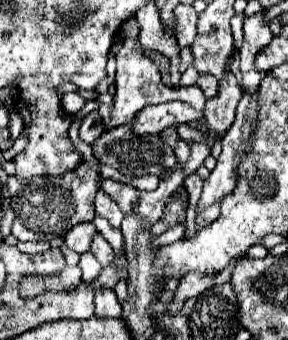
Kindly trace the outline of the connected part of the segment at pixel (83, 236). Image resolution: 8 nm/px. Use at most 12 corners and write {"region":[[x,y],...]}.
{"region":[[78,224],[64,236],[78,254],[90,250],[96,226]]}

